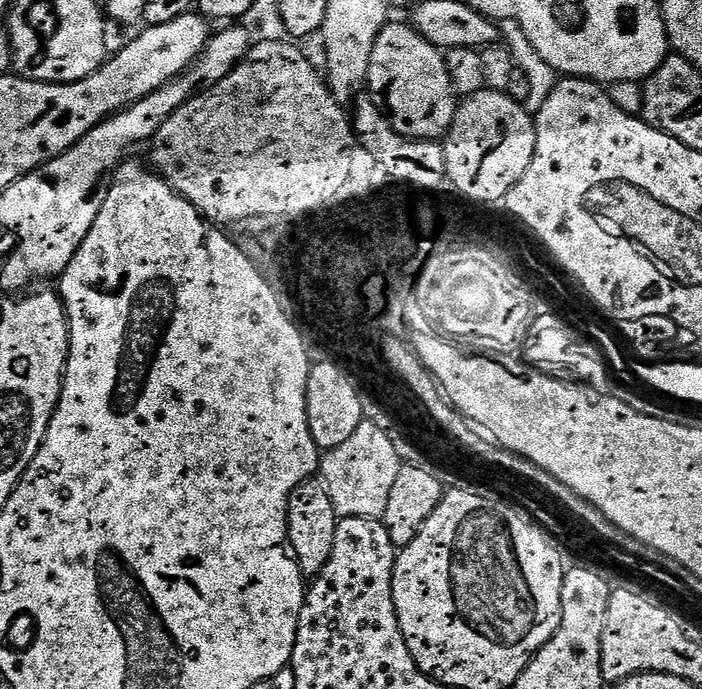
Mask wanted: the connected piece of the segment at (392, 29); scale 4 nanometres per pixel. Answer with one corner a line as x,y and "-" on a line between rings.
389,22
378,34
374,54
370,54
366,91
383,108
398,134
412,140
436,140
452,127
458,100
452,91
450,74
446,74
444,52
404,24

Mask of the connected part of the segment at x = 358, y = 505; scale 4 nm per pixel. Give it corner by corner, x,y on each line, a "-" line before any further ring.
364,419
342,446
329,448
323,453
318,472
330,494
330,502
334,502
337,517
380,520
401,465
394,442
390,442
387,434
374,426
374,422

